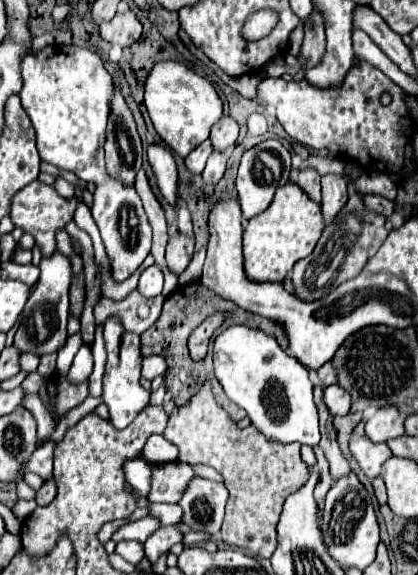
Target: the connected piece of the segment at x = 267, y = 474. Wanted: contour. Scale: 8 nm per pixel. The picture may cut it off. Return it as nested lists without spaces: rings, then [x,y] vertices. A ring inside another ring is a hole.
[[[209,383],[197,397],[169,417],[165,437],[179,447],[183,463],[203,463],[221,473],[229,489],[227,513],[221,527],[221,539],[227,545],[247,549],[269,559],[277,547],[277,523],[285,499],[305,485],[311,467],[301,459],[297,443],[277,443],[265,439],[253,425],[237,429],[235,421],[215,403]]]

